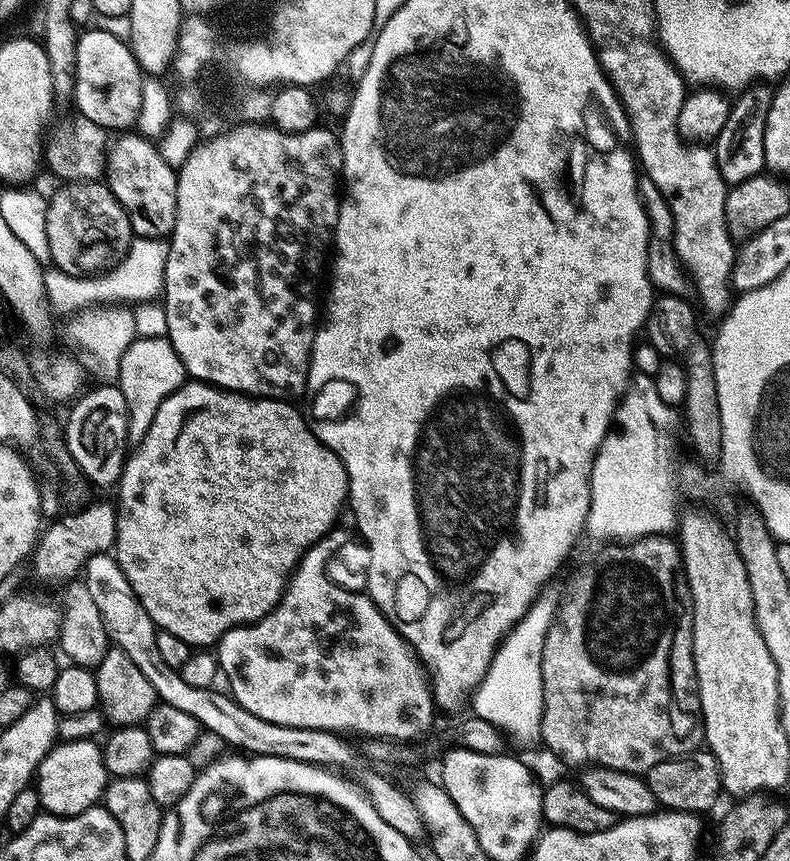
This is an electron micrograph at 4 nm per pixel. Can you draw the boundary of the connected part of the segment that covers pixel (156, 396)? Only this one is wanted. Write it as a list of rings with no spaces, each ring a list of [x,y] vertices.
[[[167,335],[143,336],[135,339],[122,354],[118,377],[118,386],[128,407],[128,435],[136,442],[143,440],[147,435],[162,402],[166,402],[186,383],[184,363],[182,358],[178,358]]]

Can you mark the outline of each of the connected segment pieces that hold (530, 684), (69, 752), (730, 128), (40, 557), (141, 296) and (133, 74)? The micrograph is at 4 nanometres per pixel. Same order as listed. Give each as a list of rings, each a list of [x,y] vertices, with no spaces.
[[[551,590],[543,591],[527,613],[500,641],[494,658],[482,678],[478,691],[471,697],[471,711],[478,718],[498,726],[501,732],[510,734],[524,744],[540,740],[540,723],[544,709],[542,686],[542,650],[544,639],[558,612],[558,600]]]
[[[95,739],[66,740],[48,751],[34,780],[34,789],[40,795],[40,805],[47,815],[77,816],[103,801],[110,777],[101,745],[96,743]]]
[[[767,83],[749,84],[739,93],[737,100],[731,101],[730,118],[726,118],[726,126],[722,134],[714,141],[714,151],[718,170],[725,184],[741,184],[750,178],[761,175],[764,166],[764,131],[766,130],[766,114],[770,110],[773,89]]]
[[[92,504],[81,510],[69,520],[57,519],[43,529],[42,535],[34,549],[36,572],[44,580],[62,580],[68,582],[79,577],[84,564],[92,556],[111,553],[116,546],[116,520],[118,508],[112,504]]]
[[[141,236],[133,239],[126,258],[115,268],[95,276],[71,276],[55,266],[44,274],[48,303],[57,313],[80,314],[97,306],[134,306],[139,300],[152,300],[164,287],[164,263],[168,257],[168,240]]]
[[[95,26],[76,37],[76,91],[74,105],[79,115],[90,118],[105,130],[128,130],[137,123],[143,108],[143,88],[146,81],[140,63],[125,41],[106,34]]]

